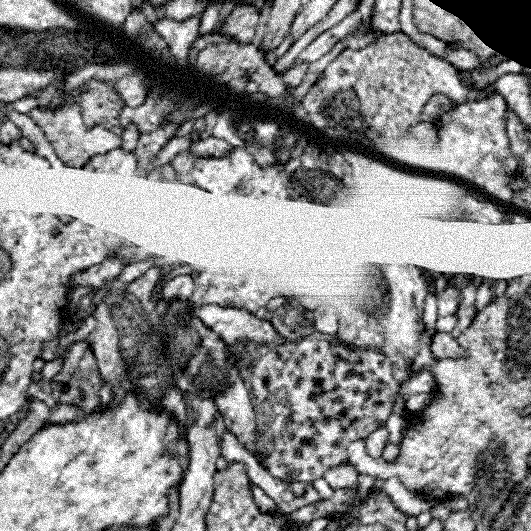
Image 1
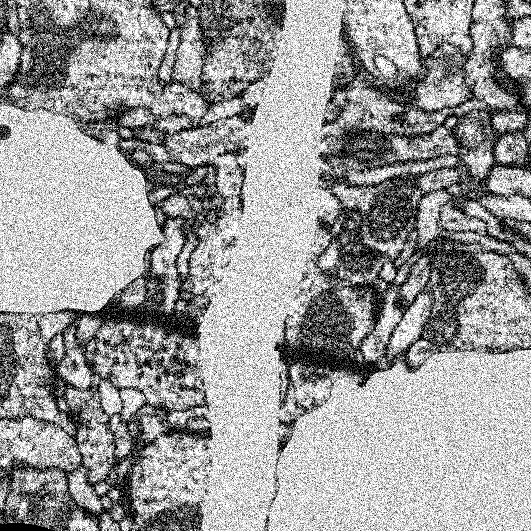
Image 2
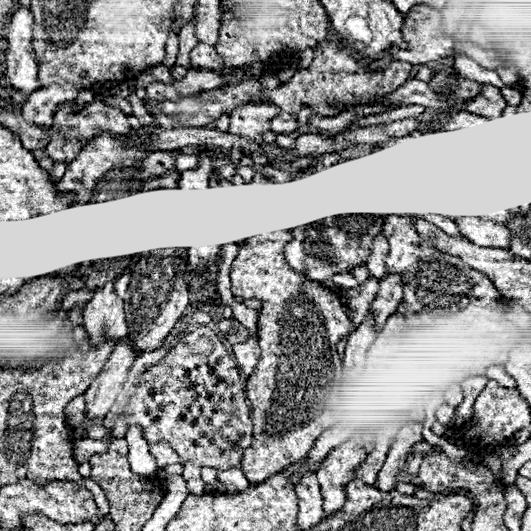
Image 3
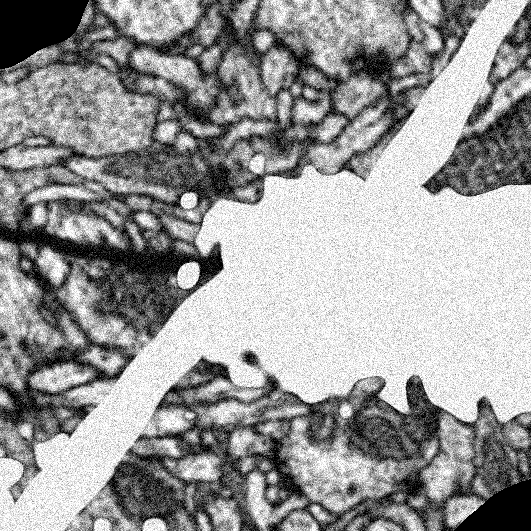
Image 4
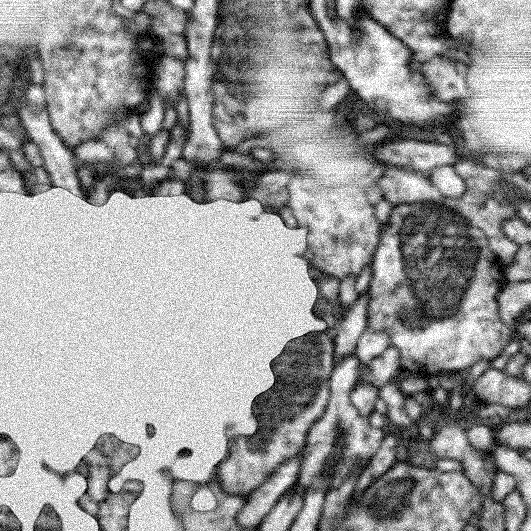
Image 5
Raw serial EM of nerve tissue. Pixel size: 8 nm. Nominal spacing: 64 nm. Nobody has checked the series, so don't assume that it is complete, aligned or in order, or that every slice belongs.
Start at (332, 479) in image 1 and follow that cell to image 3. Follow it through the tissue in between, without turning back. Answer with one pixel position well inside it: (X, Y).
(141, 462)

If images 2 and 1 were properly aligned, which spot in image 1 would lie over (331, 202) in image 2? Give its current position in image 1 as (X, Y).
(221, 143)

